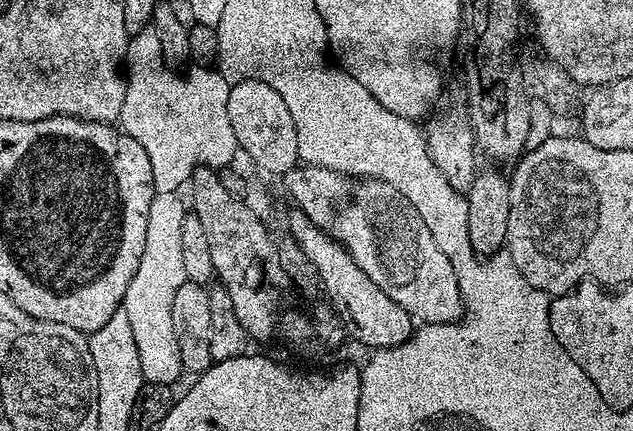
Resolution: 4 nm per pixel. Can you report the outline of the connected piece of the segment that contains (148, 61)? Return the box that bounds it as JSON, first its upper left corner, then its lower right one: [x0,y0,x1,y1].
[118,29,238,194]

